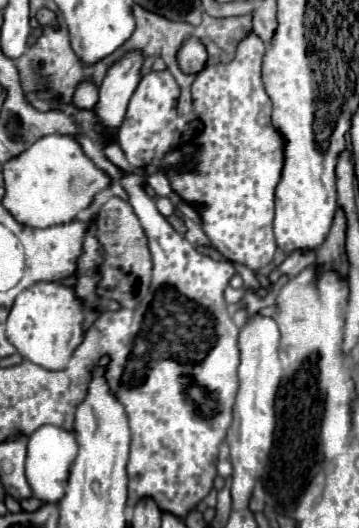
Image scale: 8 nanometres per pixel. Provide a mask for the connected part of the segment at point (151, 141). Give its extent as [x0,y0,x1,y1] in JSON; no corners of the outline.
[118,69,182,175]

